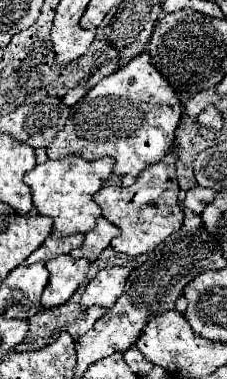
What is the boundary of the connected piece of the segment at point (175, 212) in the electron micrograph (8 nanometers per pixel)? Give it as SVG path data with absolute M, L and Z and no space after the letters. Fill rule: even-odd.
M167 153L159 163L149 165L131 187L101 187L95 193L95 203L101 207L103 217L119 227L121 235L111 241L111 247L125 255L141 255L155 249L171 233L183 225L183 211L177 203L179 187L175 179L175 155Z

